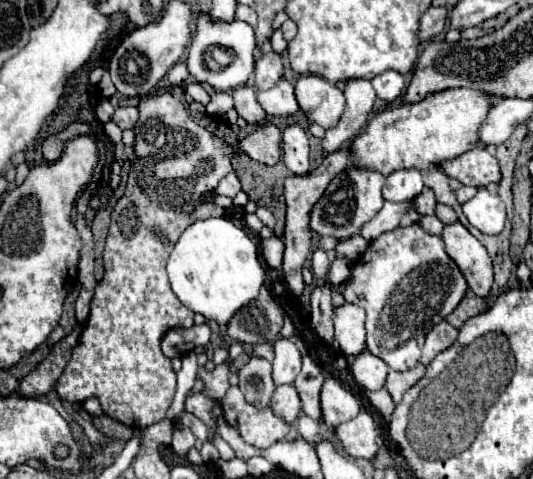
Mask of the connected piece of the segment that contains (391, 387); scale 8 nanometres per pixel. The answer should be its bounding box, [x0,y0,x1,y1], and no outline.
[385,363,425,403]

